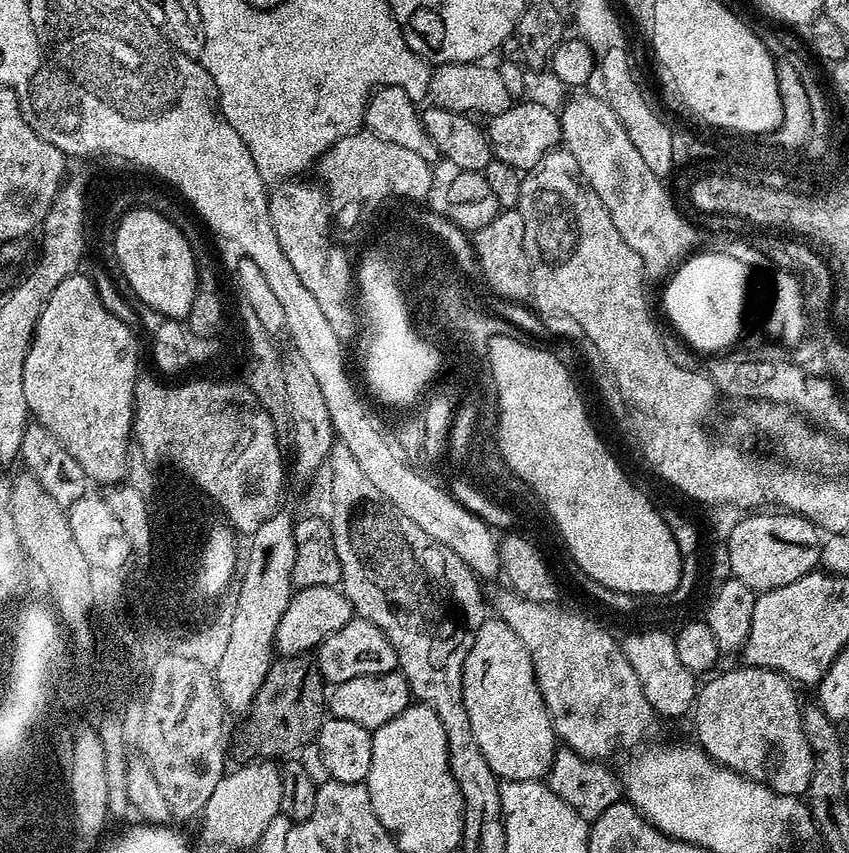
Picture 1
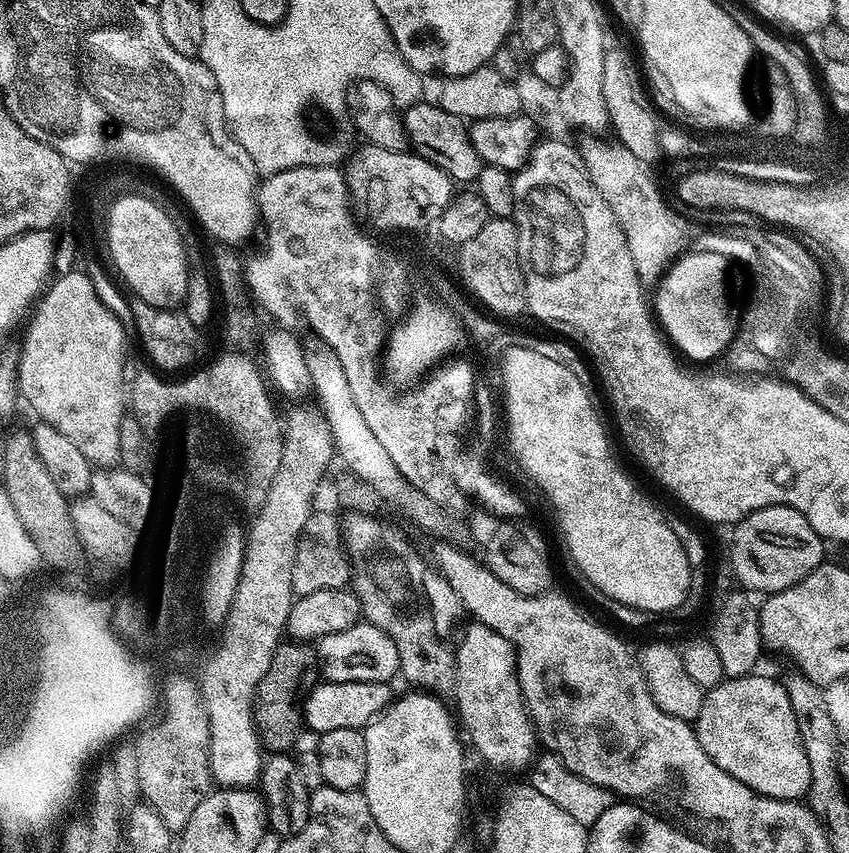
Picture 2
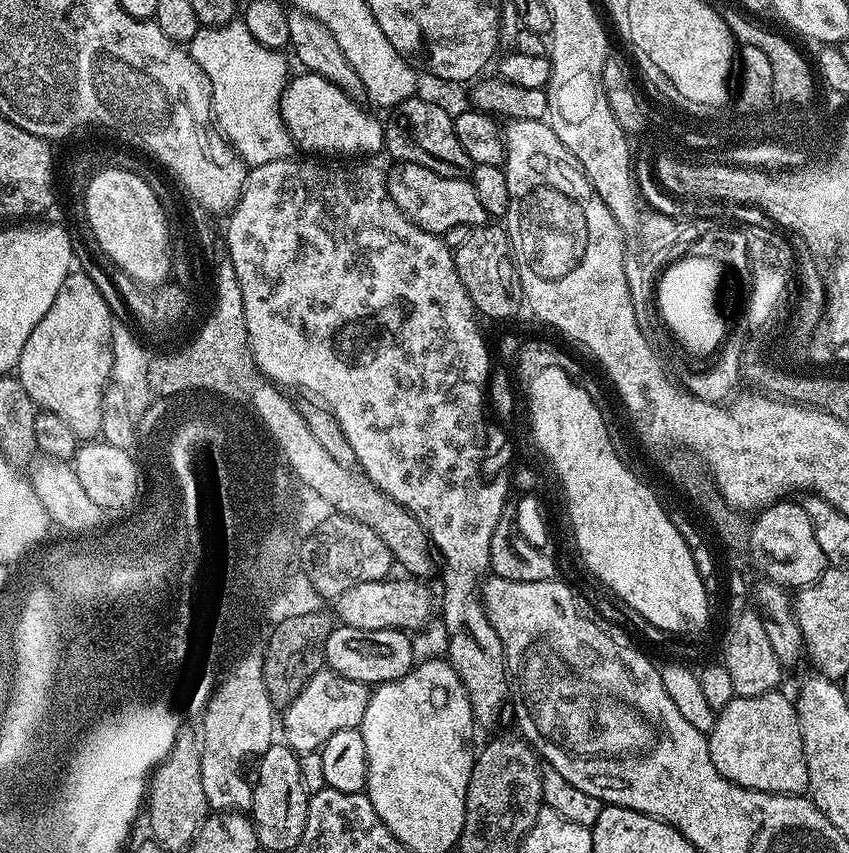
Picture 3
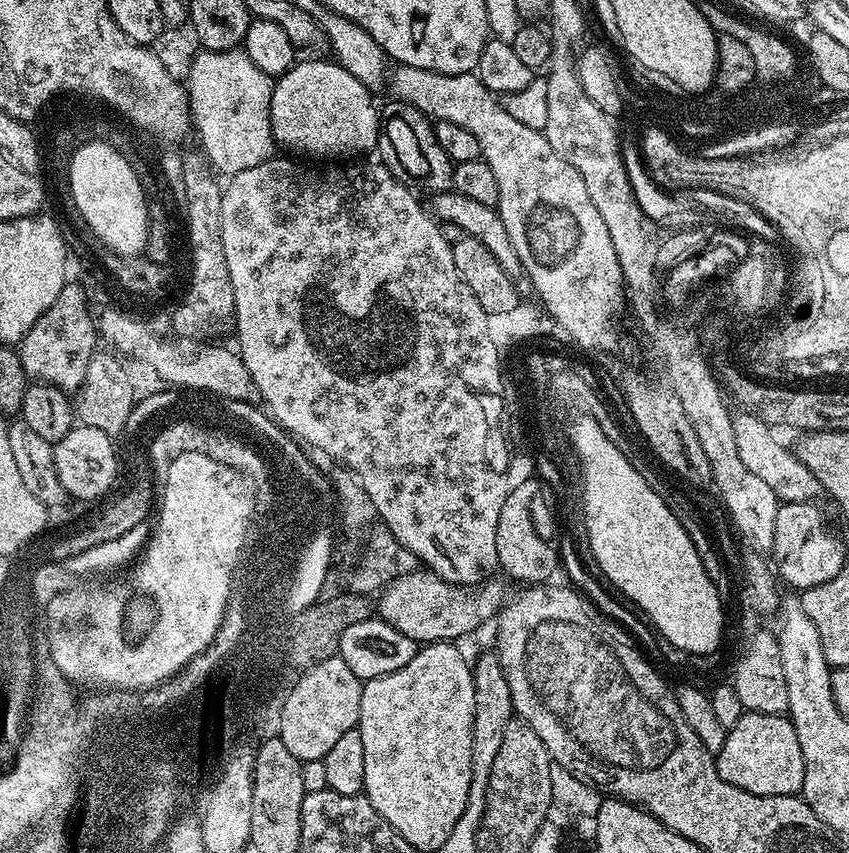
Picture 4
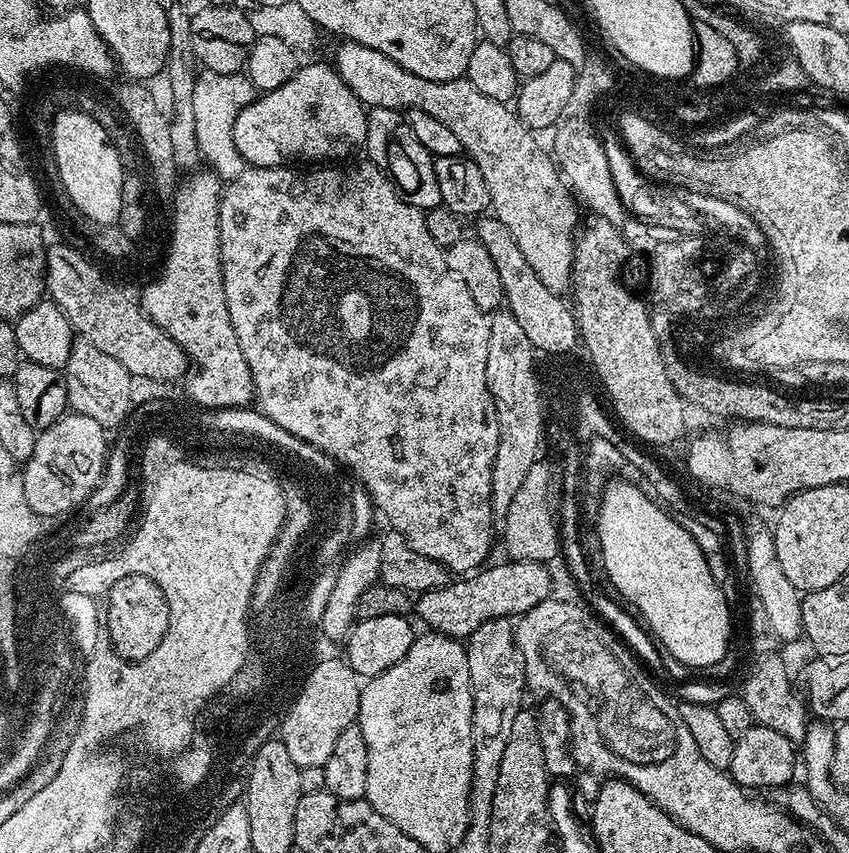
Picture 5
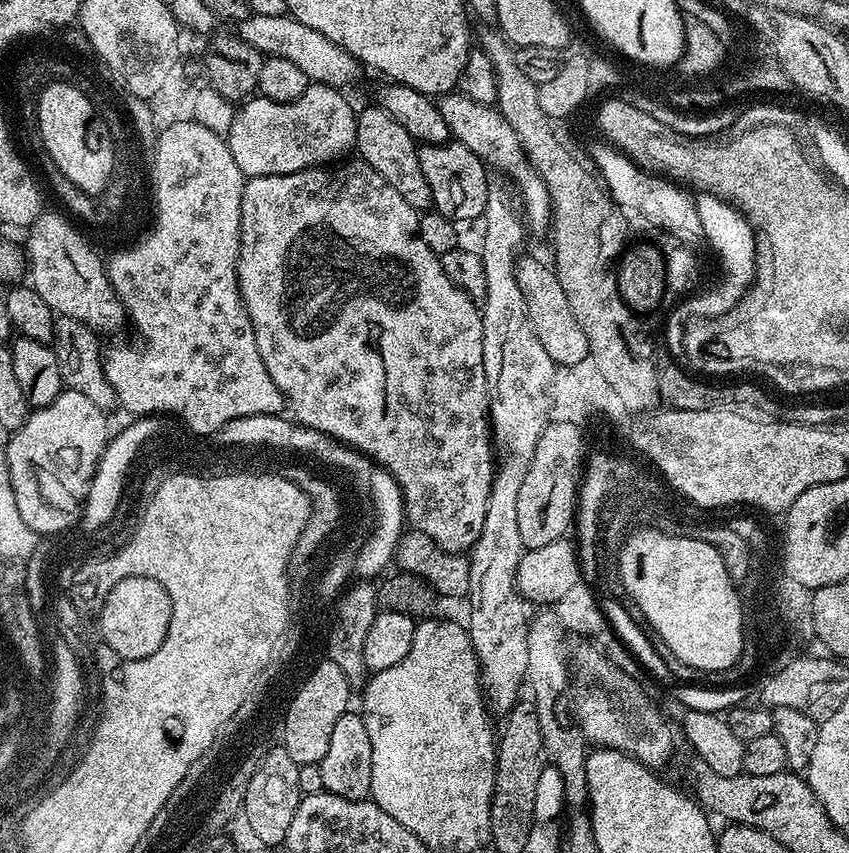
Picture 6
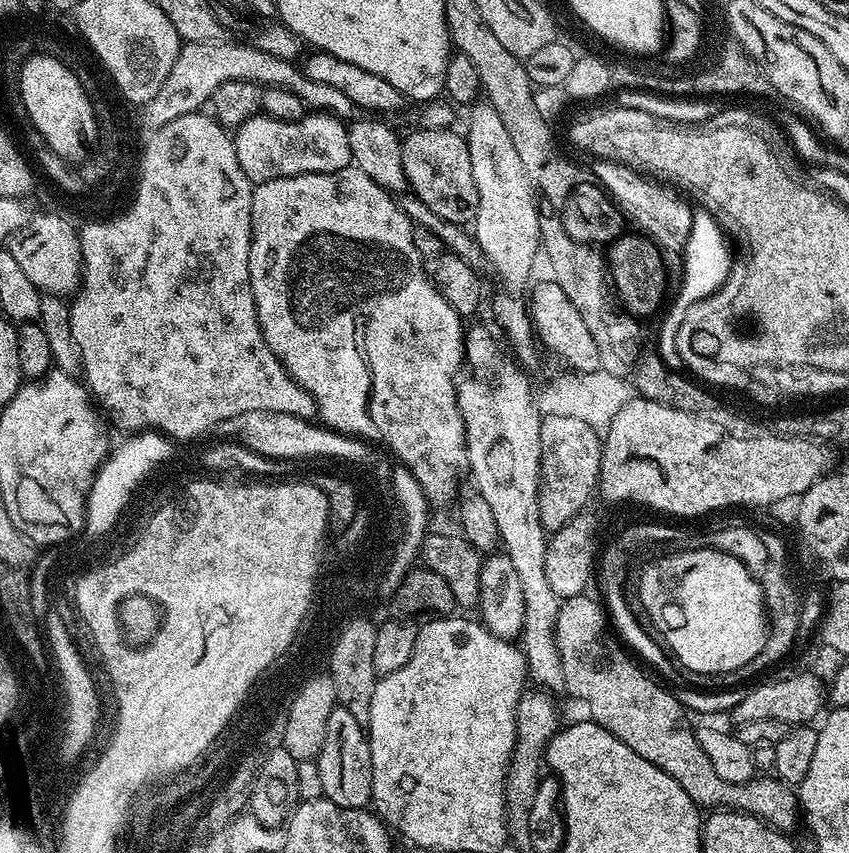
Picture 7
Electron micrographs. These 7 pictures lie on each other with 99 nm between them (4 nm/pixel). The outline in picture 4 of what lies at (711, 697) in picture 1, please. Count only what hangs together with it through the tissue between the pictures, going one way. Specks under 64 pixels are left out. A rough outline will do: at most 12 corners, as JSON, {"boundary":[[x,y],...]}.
{"boundary":[[745,711],[715,753],[730,786],[802,790],[802,746],[787,715]]}

